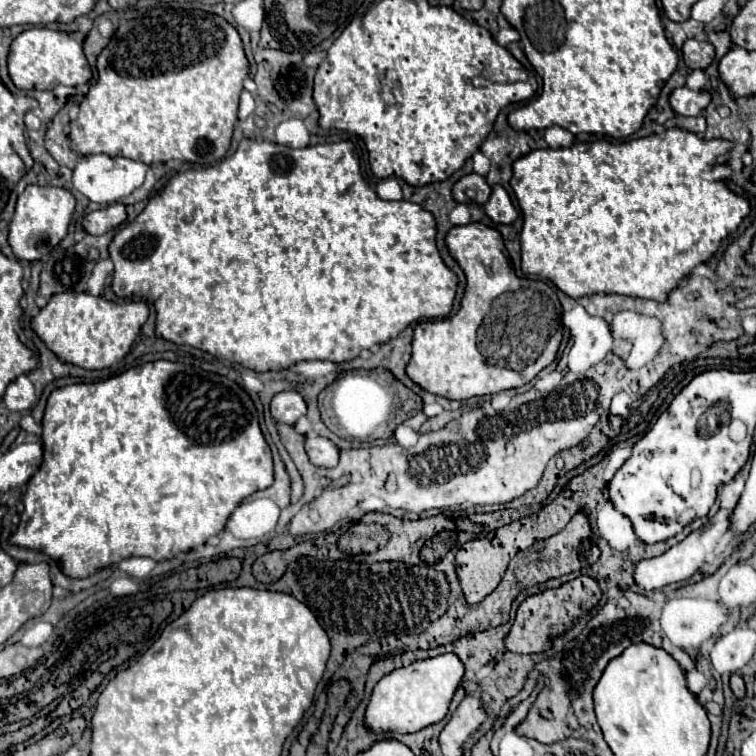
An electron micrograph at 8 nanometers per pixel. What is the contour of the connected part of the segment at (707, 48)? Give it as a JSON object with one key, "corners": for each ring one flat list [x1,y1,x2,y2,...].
{"corners":[[686,40,684,42,684,48,682,48,682,56,684,56,684,62,690,70,706,70,712,60,714,60,714,46,706,40]]}

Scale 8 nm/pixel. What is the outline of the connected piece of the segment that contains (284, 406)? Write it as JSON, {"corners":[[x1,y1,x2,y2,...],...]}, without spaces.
{"corners":[[296,390,280,392,272,398,270,412,282,424,296,424,296,420,306,414,306,402]]}

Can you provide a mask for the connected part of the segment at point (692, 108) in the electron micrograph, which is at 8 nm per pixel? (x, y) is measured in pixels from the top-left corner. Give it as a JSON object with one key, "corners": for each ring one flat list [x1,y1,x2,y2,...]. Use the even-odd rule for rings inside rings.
{"corners":[[686,86,676,88,670,94,672,110,682,116,698,116,700,112,704,112,704,108,710,104,710,100,712,100,710,92,696,92]]}

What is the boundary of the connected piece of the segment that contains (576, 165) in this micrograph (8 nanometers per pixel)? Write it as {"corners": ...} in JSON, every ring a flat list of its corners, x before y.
{"corners":[[670,128,662,134,650,134,644,138,636,140,626,140,626,142,608,142,608,140,598,140,592,144,586,142,576,142,570,148,546,148,546,150,534,150,514,162,514,176,510,180,514,194,518,198,518,204,522,208,524,216,524,228,520,234,520,252,522,252,522,272,524,274,536,274,542,278,552,280,564,294,570,298,582,298,588,294,596,292,614,292,614,294,624,294,624,296,638,296,638,298,652,298,658,302,666,302,668,294,680,284,682,278,686,278,698,264,710,260,722,240,732,234,740,222,750,214,750,202,732,192,724,182,720,180,704,180,700,176,702,170,712,170,732,148,734,144,724,138,714,138,714,140,702,140,694,132,682,130,682,128]]}

